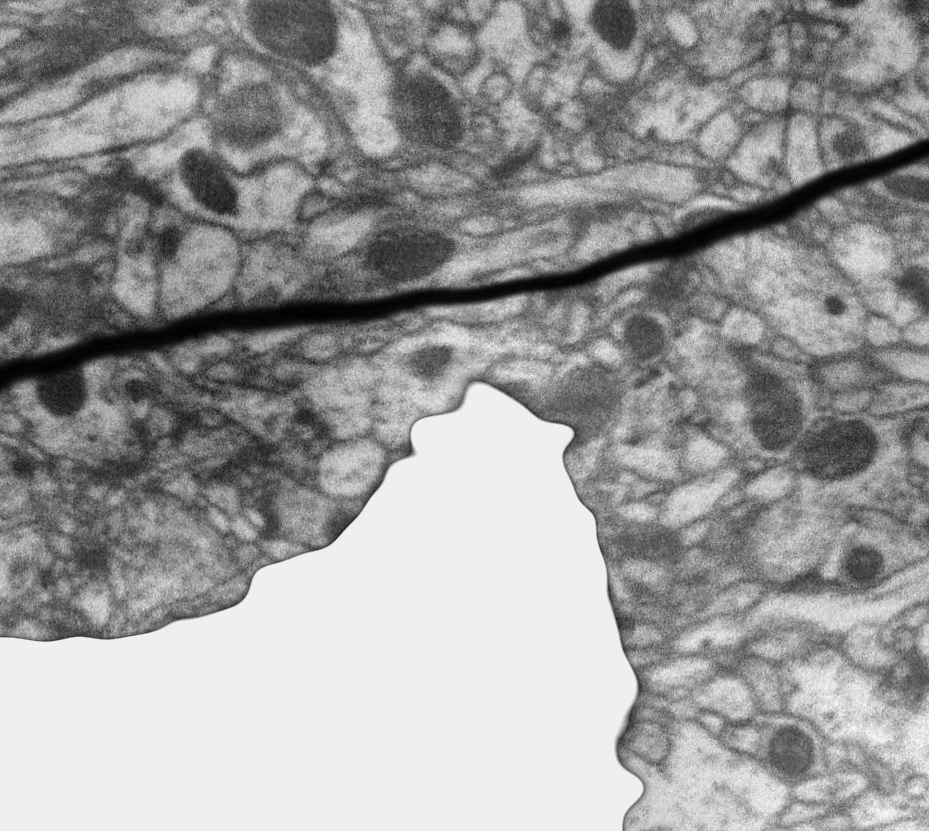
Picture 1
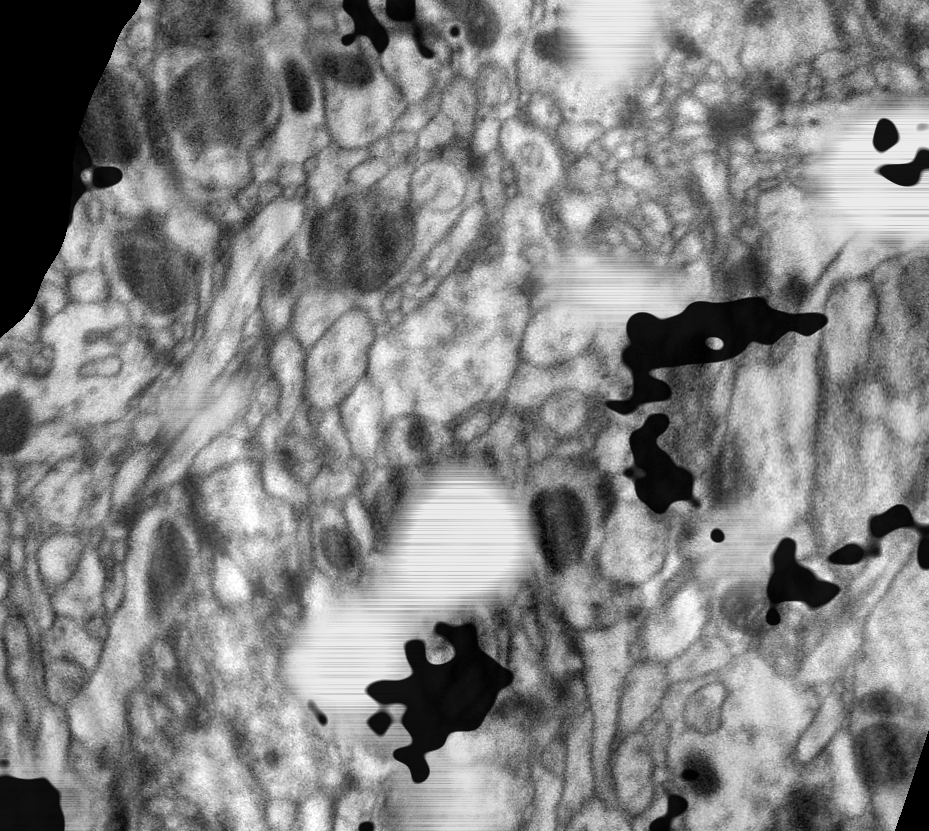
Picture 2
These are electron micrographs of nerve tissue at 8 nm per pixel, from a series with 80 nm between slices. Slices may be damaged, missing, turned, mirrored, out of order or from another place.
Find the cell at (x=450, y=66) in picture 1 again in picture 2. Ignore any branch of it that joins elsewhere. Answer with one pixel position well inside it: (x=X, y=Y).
(x=92, y=286)

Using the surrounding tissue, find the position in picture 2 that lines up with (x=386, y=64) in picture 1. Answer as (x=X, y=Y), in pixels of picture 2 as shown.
(x=129, y=226)

